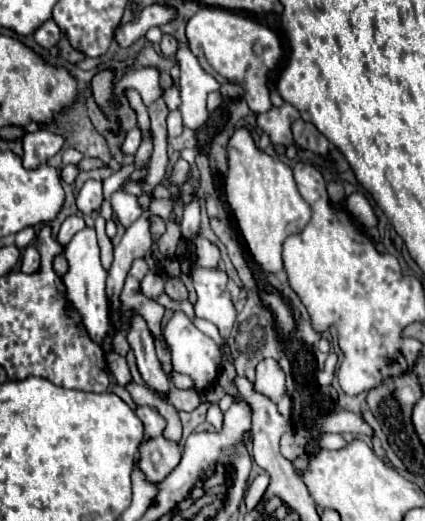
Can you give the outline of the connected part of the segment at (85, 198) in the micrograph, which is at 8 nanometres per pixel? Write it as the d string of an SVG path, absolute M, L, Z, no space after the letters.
M86 180L84 186L80 188L78 192L78 198L76 198L76 204L78 204L78 210L82 214L92 214L96 212L104 202L104 194L102 194L102 182L100 180Z

